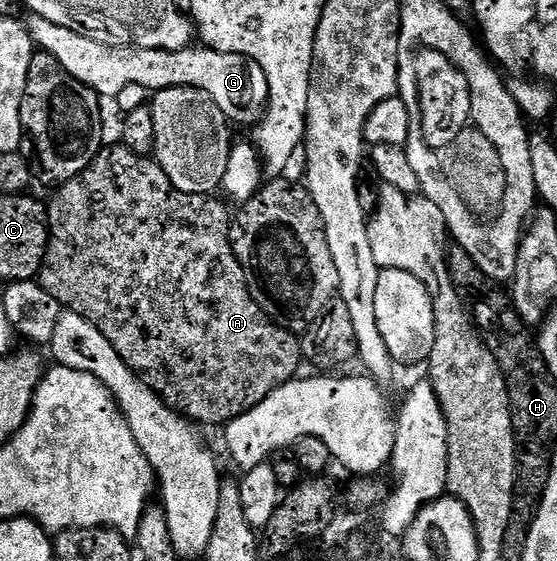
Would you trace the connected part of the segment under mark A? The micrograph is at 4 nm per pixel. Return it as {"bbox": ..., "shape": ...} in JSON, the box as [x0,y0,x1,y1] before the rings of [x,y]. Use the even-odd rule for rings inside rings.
{"bbox":[37,144,303,427],"shape":[[[123,144],[107,145],[88,164],[80,176],[62,183],[57,187],[54,203],[48,206],[50,215],[50,239],[42,267],[37,276],[37,283],[48,292],[62,307],[63,311],[84,316],[116,348],[120,360],[128,364],[132,371],[153,394],[158,395],[171,410],[178,411],[191,423],[203,422],[206,426],[225,427],[233,418],[239,418],[244,412],[256,408],[276,388],[286,382],[294,381],[299,373],[298,365],[303,365],[302,344],[299,335],[291,330],[280,328],[265,314],[254,295],[250,293],[250,283],[240,260],[234,255],[232,241],[232,214],[226,211],[225,201],[217,202],[217,197],[208,194],[189,194],[180,192],[168,180],[153,157],[142,157],[130,151]]]}

